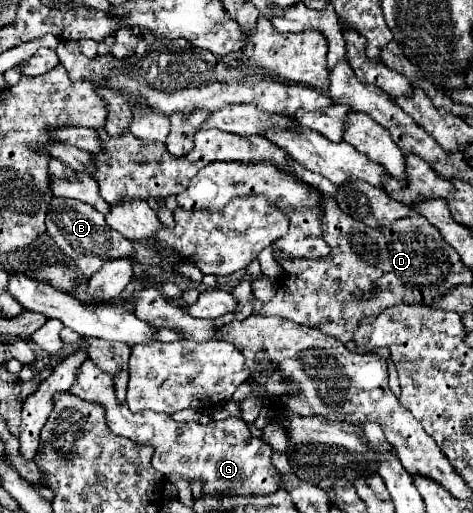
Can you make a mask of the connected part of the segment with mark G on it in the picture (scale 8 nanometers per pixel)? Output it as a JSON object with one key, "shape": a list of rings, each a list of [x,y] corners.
{"shape":[[[85,359],[85,363],[77,369],[77,379],[73,383],[73,387],[69,389],[71,395],[77,395],[83,401],[89,403],[99,403],[105,409],[105,419],[111,431],[115,431],[117,435],[129,437],[135,443],[153,446],[154,453],[151,459],[151,465],[163,473],[165,477],[171,475],[179,475],[179,477],[187,477],[187,481],[191,483],[193,479],[201,479],[203,491],[205,493],[233,493],[233,495],[271,495],[279,489],[279,473],[275,471],[275,467],[271,465],[271,447],[249,435],[249,427],[243,419],[237,417],[229,417],[223,421],[209,421],[207,425],[201,425],[197,421],[189,421],[189,423],[177,423],[171,419],[171,415],[167,413],[153,413],[153,411],[141,411],[141,413],[131,413],[127,405],[119,403],[115,397],[115,389],[113,389],[113,377],[109,373],[103,373],[91,359]]]}

